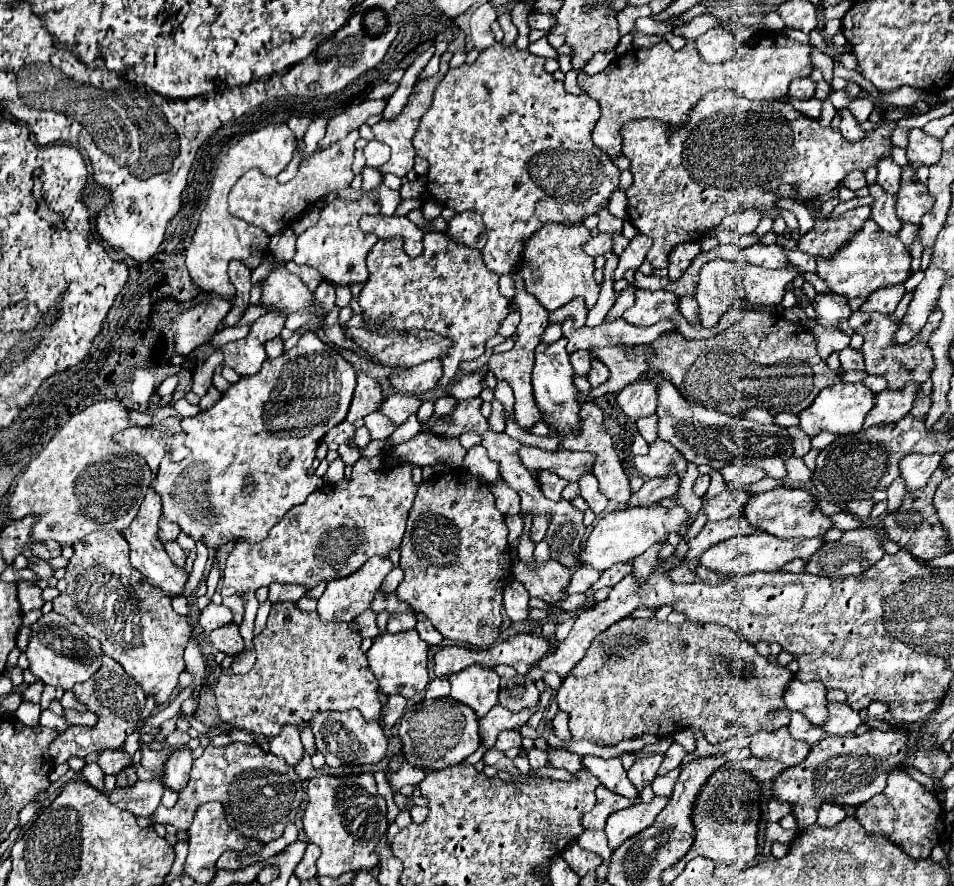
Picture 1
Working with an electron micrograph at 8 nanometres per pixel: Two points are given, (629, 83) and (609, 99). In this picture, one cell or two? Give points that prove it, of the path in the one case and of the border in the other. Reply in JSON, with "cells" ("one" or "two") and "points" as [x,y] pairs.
{"cells":"one","points":[[626,87]]}

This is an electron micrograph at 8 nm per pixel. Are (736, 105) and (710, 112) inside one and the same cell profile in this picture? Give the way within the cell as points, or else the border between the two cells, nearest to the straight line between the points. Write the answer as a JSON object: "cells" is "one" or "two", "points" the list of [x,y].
{"cells":"one","points":[[722,104]]}

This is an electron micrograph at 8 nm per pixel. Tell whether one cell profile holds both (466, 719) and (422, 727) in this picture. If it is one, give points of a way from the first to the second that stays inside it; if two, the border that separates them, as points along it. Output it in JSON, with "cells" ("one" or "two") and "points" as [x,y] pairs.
{"cells":"one","points":[[443,710]]}

